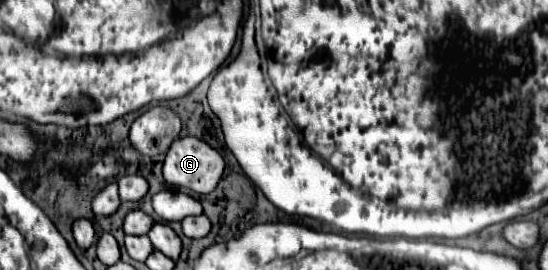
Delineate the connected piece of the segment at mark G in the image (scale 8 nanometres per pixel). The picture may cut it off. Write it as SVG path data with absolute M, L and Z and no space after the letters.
M195 136L177 138L171 144L171 148L165 156L165 164L163 164L163 176L165 176L167 184L183 186L183 188L189 188L197 194L213 192L223 176L223 170L225 170L225 162L221 158L221 154L213 146L209 146L205 140L195 138Z

